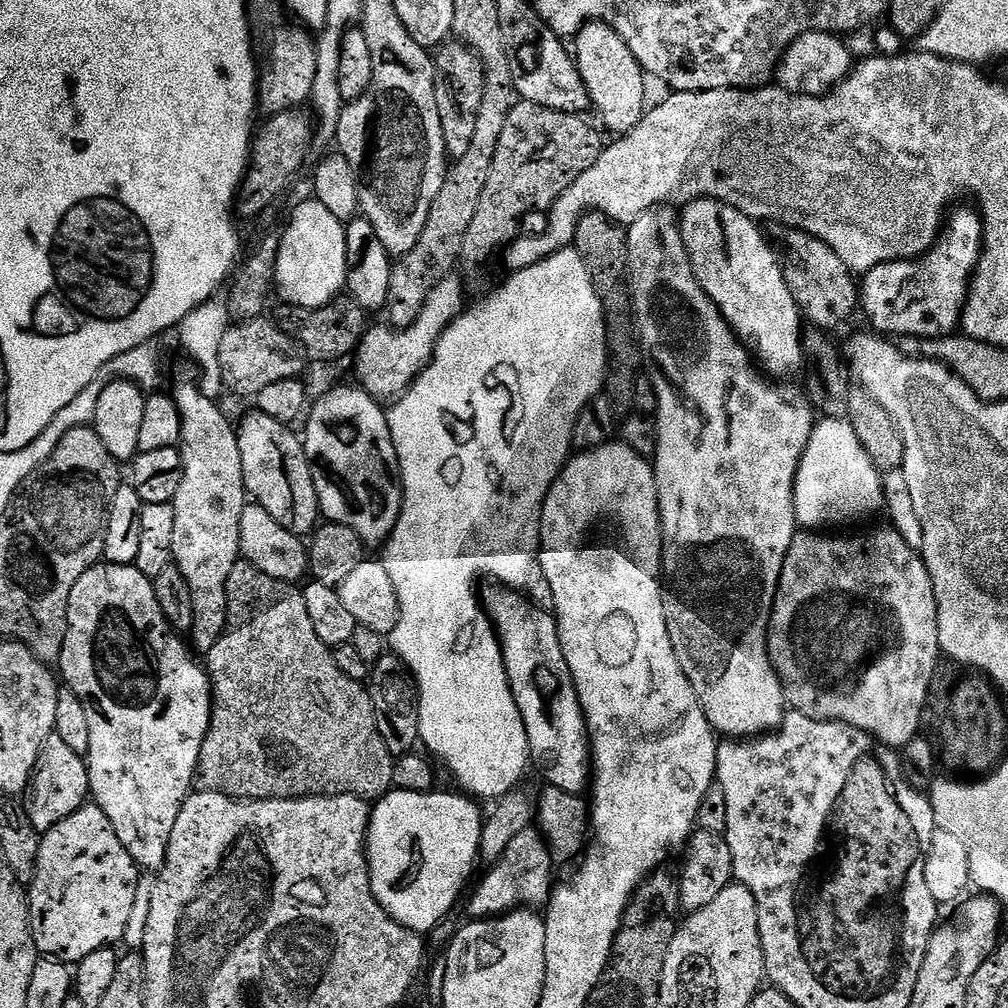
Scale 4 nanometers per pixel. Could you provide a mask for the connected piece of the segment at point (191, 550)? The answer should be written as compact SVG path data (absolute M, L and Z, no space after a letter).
M188 368L177 370L174 391L178 414L182 418L178 447L184 473L182 486L178 486L178 494L171 503L174 506L172 558L190 586L190 598L194 598L191 647L197 653L207 654L223 638L228 624L226 582L230 582L230 570L234 570L236 563L242 559L238 526L242 526L246 493L242 454L238 454L237 429L216 405L217 401L200 389L197 373Z

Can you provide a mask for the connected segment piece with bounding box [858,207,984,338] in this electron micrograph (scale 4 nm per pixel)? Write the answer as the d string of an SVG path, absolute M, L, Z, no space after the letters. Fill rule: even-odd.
M957 207L947 217L938 237L939 242L933 244L923 256L917 256L914 260L895 260L863 273L858 300L862 305L862 312L868 315L869 322L873 324L871 327L877 333L888 338L905 336L931 338L953 335L961 327L964 304L968 301L968 286L972 283L972 273L975 272L980 254L984 250L984 222L975 207L959 208Z

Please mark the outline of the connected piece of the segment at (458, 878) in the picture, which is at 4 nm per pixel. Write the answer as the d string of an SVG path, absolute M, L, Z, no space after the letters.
M389 791L388 795L375 801L368 817L366 851L376 901L392 915L393 920L421 934L431 933L449 919L448 911L459 902L472 876L472 867L478 864L480 835L484 829L482 812L480 816L480 808L476 805L479 803L475 799L440 791Z

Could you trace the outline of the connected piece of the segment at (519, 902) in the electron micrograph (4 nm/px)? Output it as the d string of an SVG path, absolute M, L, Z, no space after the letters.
M535 827L518 834L518 838L513 838L510 846L506 846L502 858L498 858L498 862L491 865L487 869L488 873L481 878L480 885L468 902L469 917L487 920L502 916L505 912L511 912L521 906L536 910L547 905L554 887L552 860L554 861L552 849Z

